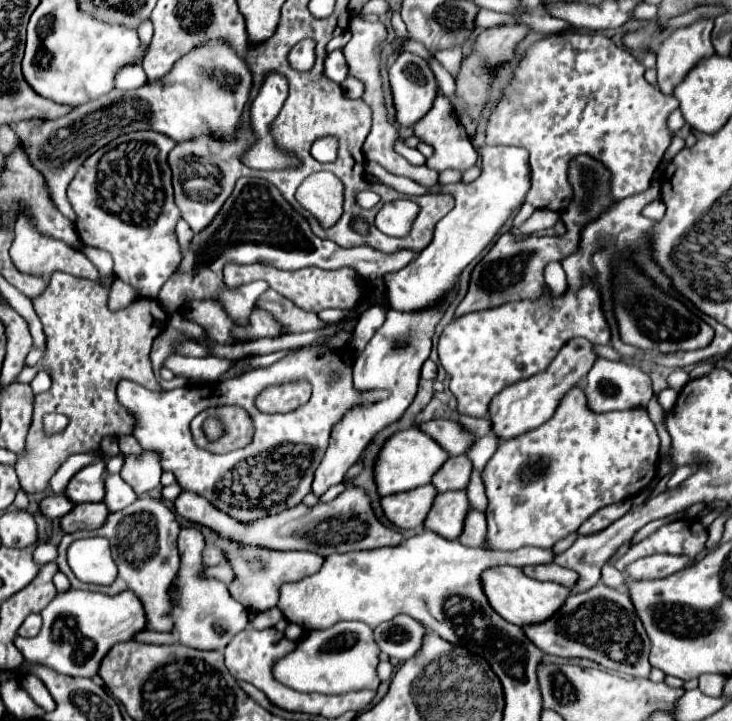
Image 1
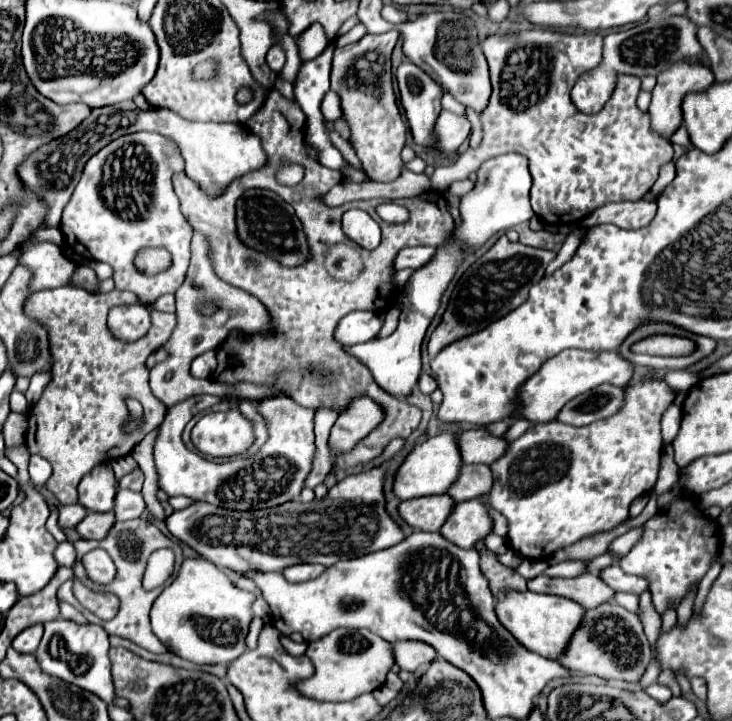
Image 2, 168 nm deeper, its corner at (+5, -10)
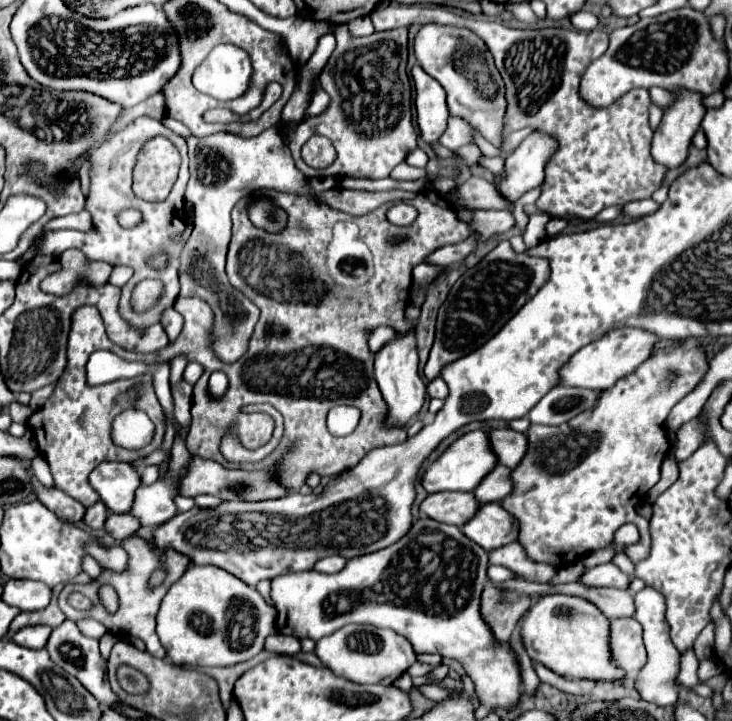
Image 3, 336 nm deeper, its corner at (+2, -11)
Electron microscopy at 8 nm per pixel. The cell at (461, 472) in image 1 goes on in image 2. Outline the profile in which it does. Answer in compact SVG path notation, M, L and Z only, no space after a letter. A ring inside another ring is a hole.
M470 464L462 466L458 478L454 484L448 488L448 496L454 502L464 502L478 498L482 494L488 494L492 488L492 472L486 464Z

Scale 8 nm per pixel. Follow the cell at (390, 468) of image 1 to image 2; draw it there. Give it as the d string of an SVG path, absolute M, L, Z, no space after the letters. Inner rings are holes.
M450 432L438 434L434 438L428 438L426 442L412 448L412 452L404 458L400 468L394 476L394 494L400 500L410 500L418 496L432 496L432 494L444 494L448 490L448 484L452 484L460 472L462 458L456 446L456 436Z

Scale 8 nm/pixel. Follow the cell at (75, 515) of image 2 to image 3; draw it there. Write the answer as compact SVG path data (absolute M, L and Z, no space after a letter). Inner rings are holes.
M97 501L95 505L87 507L87 513L85 513L85 519L83 519L83 521L85 521L91 529L103 529L107 515L109 515L109 509L105 507L105 503Z

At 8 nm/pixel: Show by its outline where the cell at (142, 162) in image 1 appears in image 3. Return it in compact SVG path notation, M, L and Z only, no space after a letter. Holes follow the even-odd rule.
M137 117L133 123L129 123L123 131L115 133L109 137L107 143L103 143L101 147L97 147L93 153L91 153L91 163L93 163L93 169L91 169L91 191L89 191L89 199L87 199L87 205L85 209L91 213L93 217L93 229L89 233L83 233L83 231L69 231L69 229L59 229L59 231L45 231L39 239L39 245L37 245L37 255L61 255L63 251L67 249L81 249L85 253L85 257L89 261L107 261L111 265L131 265L135 269L135 275L129 279L129 283L121 289L121 299L119 299L119 315L127 321L127 325L143 331L155 323L161 321L161 315L165 309L169 309L173 303L175 303L175 297L179 295L179 279L177 279L177 267L179 267L179 256L183 243L175 243L171 237L175 233L181 233L185 229L185 199L183 199L183 193L185 193L185 185L187 185L187 179L189 179L189 169L187 169L187 163L189 163L189 157L187 157L187 143L183 137L175 135L171 129L167 129L161 121L153 119L153 117ZM147 135L167 135L169 139L175 139L175 145L179 147L181 151L181 171L179 171L179 181L177 181L177 187L173 187L173 191L169 193L169 197L165 201L157 201L157 203L151 203L151 201L143 201L143 199L137 199L133 193L131 193L131 167L135 165L135 151L139 151L139 143L143 143L143 139L147 139ZM123 207L137 207L141 213L143 213L143 221L133 227L133 229L123 229L119 223L117 223L117 213L123 209ZM157 252L167 252L169 257L169 263L163 267L163 271L157 271L153 269L149 263L147 263L147 257L153 257L157 255ZM143 279L163 279L165 283L165 295L161 297L159 305L153 307L149 313L145 315L137 315L133 313L131 305L129 305L129 299L131 299L131 291L133 287L143 281Z

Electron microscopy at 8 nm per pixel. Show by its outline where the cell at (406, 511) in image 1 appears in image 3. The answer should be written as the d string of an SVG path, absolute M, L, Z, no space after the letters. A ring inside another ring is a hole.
M463 491L433 493L421 503L421 511L427 513L431 519L457 527L463 527L469 519L473 519L479 507L481 505L475 499L475 493Z

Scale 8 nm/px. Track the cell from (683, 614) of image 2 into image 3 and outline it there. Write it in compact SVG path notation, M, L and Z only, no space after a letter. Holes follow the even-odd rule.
M692 649L686 651L682 655L680 661L680 672L677 679L683 686L693 688L699 683L697 676L699 661Z

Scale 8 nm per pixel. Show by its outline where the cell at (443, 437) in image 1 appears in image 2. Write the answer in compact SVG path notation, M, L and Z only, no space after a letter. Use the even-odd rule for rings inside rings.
M484 428L464 430L456 434L456 442L464 464L492 464L508 446L502 438L490 436Z

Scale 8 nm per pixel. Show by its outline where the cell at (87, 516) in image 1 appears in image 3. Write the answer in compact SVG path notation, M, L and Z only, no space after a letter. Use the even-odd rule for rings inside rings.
M111 513L111 519L107 519L107 533L113 537L113 539L127 539L131 535L135 535L139 531L141 523L137 517L133 515L115 515Z

